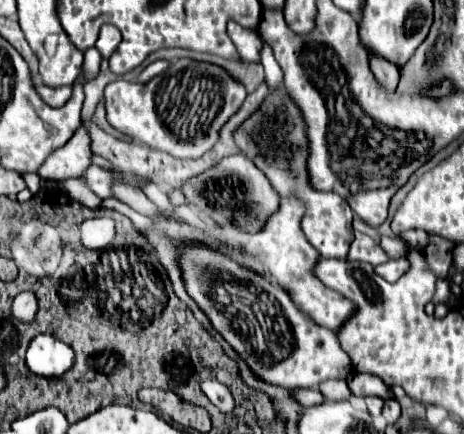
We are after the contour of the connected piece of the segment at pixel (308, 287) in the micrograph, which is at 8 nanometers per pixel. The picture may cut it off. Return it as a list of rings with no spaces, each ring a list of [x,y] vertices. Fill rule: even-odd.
[[[296,196],[280,198],[278,210],[266,220],[262,230],[250,238],[250,242],[244,246],[244,252],[252,258],[258,258],[258,260],[262,258],[262,264],[264,264],[264,268],[268,268],[270,276],[290,292],[290,296],[298,304],[298,308],[302,308],[316,324],[326,326],[332,332],[338,332],[342,328],[342,322],[346,322],[346,318],[350,318],[350,314],[356,312],[356,306],[354,306],[354,302],[350,302],[342,294],[328,290],[312,274],[320,254],[308,242],[302,228],[300,228],[302,216],[304,216],[304,206]]]

